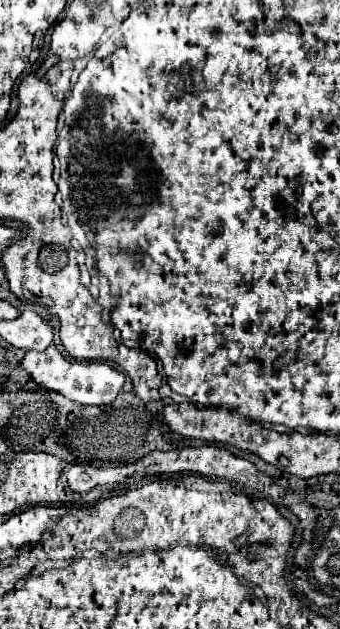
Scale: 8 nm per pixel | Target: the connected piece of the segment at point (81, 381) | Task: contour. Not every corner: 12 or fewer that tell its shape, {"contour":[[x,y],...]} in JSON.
{"contour":[[55,346],[27,352],[37,384],[79,404],[111,404],[125,374]]}

